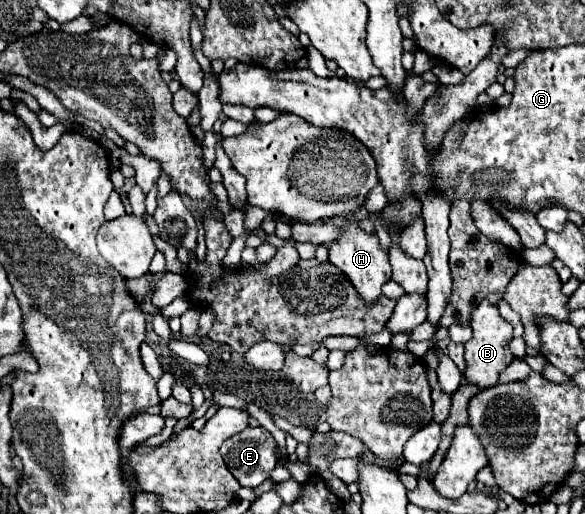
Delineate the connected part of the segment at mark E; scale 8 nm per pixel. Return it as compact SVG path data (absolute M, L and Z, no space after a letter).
M247 427L223 441L219 451L233 477L251 489L259 487L277 465L275 439L263 427Z

